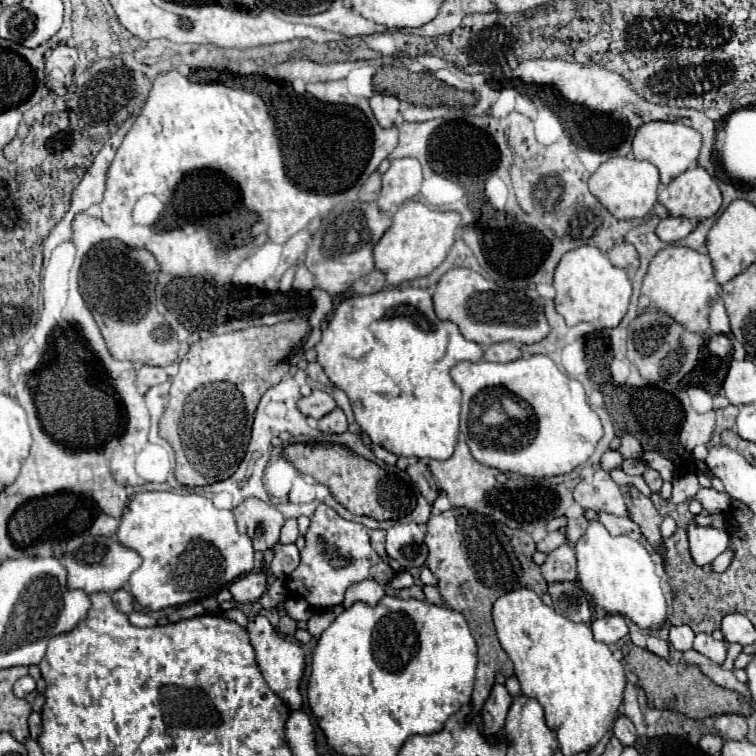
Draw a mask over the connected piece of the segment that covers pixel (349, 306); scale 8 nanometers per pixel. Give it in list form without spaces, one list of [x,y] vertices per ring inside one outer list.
[[[388,287],[374,295],[344,299],[336,307],[328,329],[322,331],[316,353],[328,379],[350,399],[356,423],[372,443],[398,457],[436,461],[452,457],[460,433],[460,389],[452,383],[450,369],[460,361],[480,361],[482,349],[478,343],[464,339],[456,323],[436,317],[428,289]]]

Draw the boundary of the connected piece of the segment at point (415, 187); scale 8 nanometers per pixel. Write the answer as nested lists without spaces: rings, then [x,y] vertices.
[[[404,157],[390,163],[390,169],[382,175],[382,189],[378,195],[378,207],[382,213],[390,213],[398,205],[410,201],[420,193],[422,167],[416,159]]]

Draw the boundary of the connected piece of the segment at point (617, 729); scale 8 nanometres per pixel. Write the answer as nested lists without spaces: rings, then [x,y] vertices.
[[[618,715],[614,721],[614,737],[620,739],[622,745],[634,745],[636,741],[636,729],[632,725],[632,721],[626,715]]]

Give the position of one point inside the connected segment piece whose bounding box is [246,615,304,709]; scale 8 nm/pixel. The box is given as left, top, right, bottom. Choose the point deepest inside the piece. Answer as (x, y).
(281, 661)

